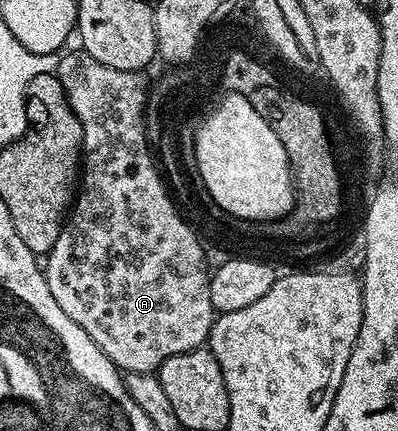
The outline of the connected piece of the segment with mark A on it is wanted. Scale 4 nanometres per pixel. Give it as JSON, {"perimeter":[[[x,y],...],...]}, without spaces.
{"perimeter":[[[85,52],[77,53],[63,53],[59,57],[56,73],[62,82],[64,92],[68,96],[70,106],[76,112],[82,125],[84,161],[80,166],[81,189],[77,191],[74,205],[66,219],[66,225],[62,227],[56,244],[50,249],[44,262],[48,292],[52,292],[56,304],[60,304],[60,308],[64,308],[65,314],[71,320],[76,320],[76,324],[80,324],[80,328],[84,328],[84,332],[88,332],[88,336],[92,336],[96,348],[100,348],[100,352],[104,352],[104,356],[108,356],[108,360],[112,360],[112,364],[117,366],[119,371],[126,374],[153,374],[160,368],[160,364],[164,364],[164,360],[168,360],[168,356],[180,356],[180,352],[197,350],[207,345],[216,311],[210,299],[208,266],[206,270],[206,254],[202,251],[204,242],[196,233],[193,225],[180,213],[179,207],[156,165],[152,146],[147,141],[145,114],[148,82],[146,84],[139,71],[108,68],[108,64],[100,64],[100,60],[92,60],[92,56],[88,56]]]}

